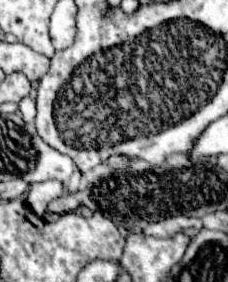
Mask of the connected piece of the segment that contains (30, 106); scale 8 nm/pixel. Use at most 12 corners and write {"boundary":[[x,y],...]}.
{"boundary":[[31,98],[19,102],[23,120],[31,124],[35,118],[35,102]]}

